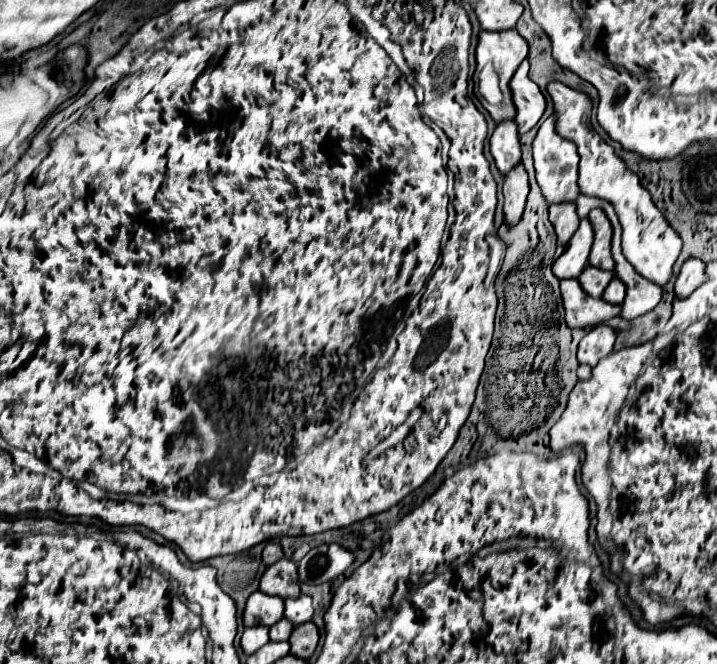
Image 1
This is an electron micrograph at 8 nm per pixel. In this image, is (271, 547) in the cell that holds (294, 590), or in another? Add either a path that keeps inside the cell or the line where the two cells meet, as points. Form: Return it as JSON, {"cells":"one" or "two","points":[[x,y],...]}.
{"cells":"two","points":[[265,567],[271,566],[272,564],[274,564],[274,562],[277,562],[278,560],[281,560],[283,557],[285,557]]}

